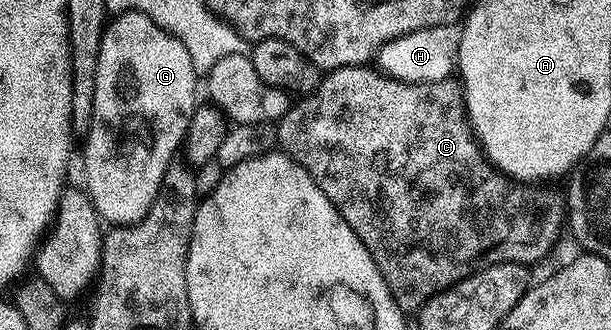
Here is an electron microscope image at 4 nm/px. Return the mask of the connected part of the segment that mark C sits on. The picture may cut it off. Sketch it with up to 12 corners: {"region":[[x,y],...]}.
{"region":[[327,71],[276,124],[417,313],[534,266],[565,203],[457,79]]}

